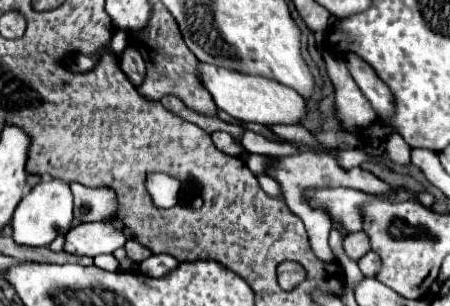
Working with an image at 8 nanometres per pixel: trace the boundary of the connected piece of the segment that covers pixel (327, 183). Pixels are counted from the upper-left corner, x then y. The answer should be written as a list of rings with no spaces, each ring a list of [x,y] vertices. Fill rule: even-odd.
[[[308,151],[308,153],[294,153],[294,155],[282,155],[282,157],[272,157],[268,167],[266,167],[266,175],[270,175],[284,193],[284,201],[288,205],[288,209],[292,209],[296,215],[302,217],[306,231],[308,231],[308,239],[314,251],[314,237],[328,237],[332,225],[328,225],[328,221],[316,221],[314,213],[304,201],[302,201],[302,193],[304,189],[322,189],[322,187],[348,187],[348,189],[360,189],[362,193],[388,193],[388,187],[384,181],[380,181],[378,177],[374,177],[370,171],[364,171],[362,167],[352,167],[348,171],[344,171],[338,161],[334,157],[330,157],[330,153],[316,153],[316,151]]]

